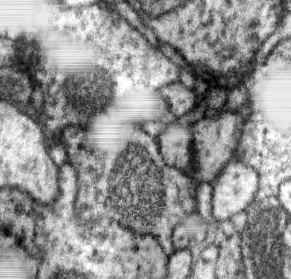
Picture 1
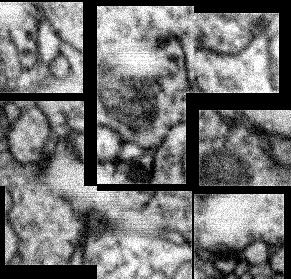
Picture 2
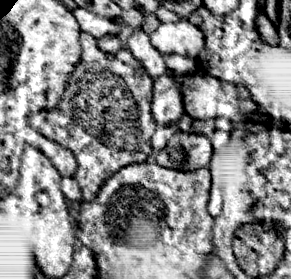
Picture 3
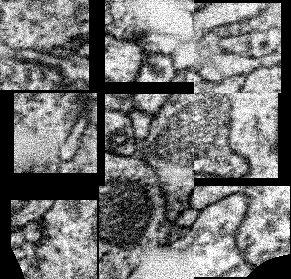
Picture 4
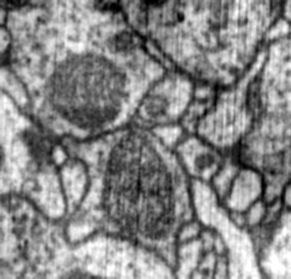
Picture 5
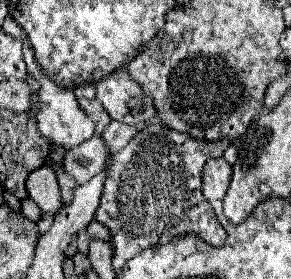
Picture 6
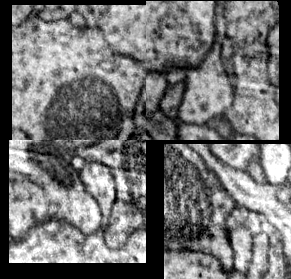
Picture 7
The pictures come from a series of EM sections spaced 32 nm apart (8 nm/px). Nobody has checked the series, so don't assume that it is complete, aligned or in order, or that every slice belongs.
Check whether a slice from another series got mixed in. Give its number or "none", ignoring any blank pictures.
none

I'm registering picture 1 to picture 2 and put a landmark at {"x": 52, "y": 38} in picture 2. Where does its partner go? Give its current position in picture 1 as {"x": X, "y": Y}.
{"x": 177, "y": 265}

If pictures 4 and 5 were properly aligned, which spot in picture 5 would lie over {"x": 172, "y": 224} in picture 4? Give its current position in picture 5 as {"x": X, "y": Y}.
{"x": 57, "y": 137}

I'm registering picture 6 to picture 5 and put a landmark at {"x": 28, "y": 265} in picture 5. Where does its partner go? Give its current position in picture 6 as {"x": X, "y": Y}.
{"x": 262, "y": 265}

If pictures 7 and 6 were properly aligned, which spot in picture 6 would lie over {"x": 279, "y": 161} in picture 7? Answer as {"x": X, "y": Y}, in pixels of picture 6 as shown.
{"x": 40, "y": 190}

